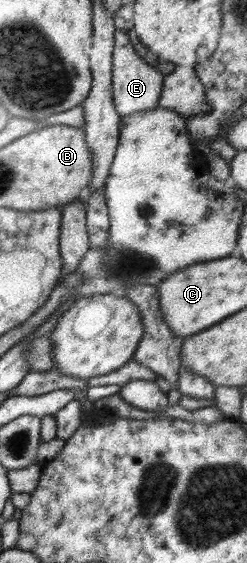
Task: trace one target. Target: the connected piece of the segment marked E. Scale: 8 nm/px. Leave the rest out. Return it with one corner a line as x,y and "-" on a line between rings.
115,30
115,48
114,63
112,72
112,92
115,102
115,110
120,116
129,116
129,114
137,114
145,112
145,110
153,110
158,106
161,100
162,81
165,76
157,69
151,67
147,62
143,62
133,46
129,44
127,32
123,30

